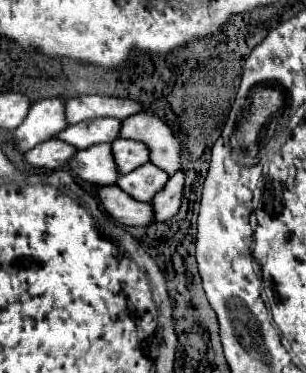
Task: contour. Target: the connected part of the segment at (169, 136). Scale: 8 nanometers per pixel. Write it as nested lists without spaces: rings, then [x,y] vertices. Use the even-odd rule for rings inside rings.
[[[140,112],[122,122],[122,138],[140,140],[150,148],[150,162],[170,176],[180,170],[182,144],[174,130],[156,114]]]

